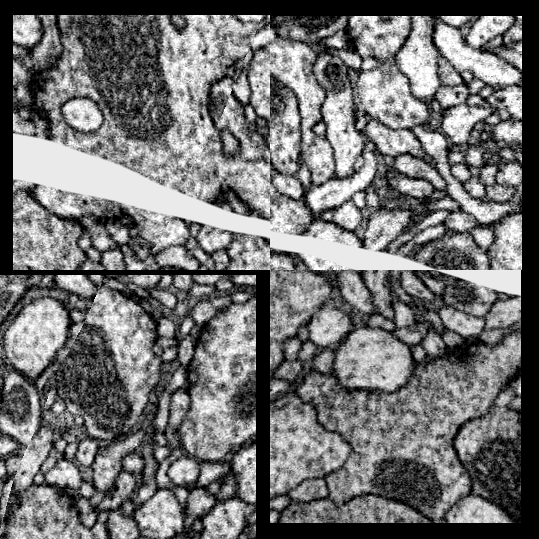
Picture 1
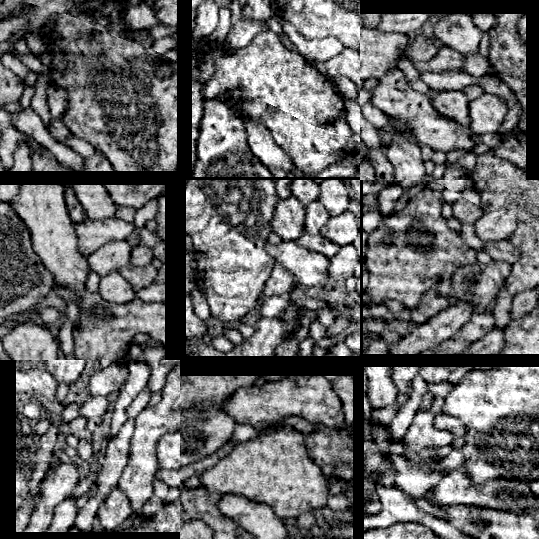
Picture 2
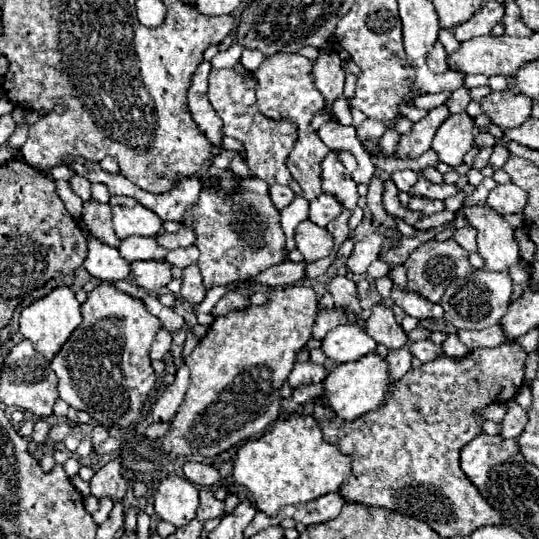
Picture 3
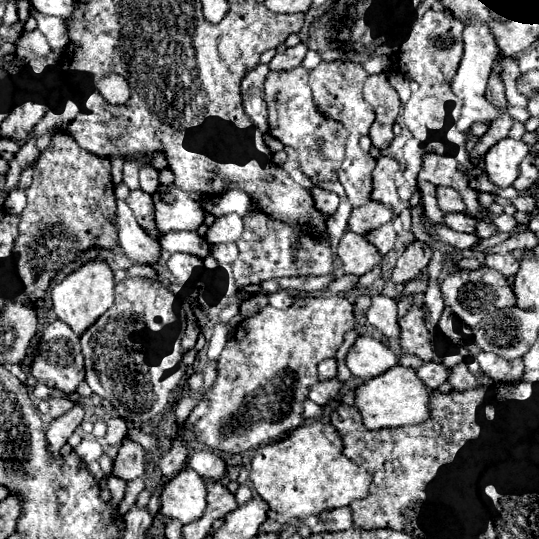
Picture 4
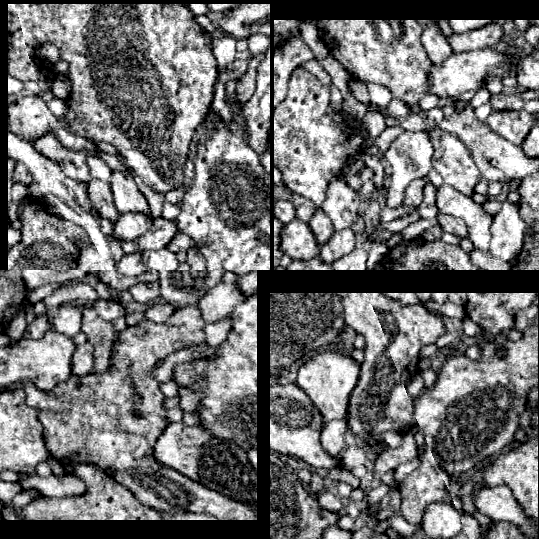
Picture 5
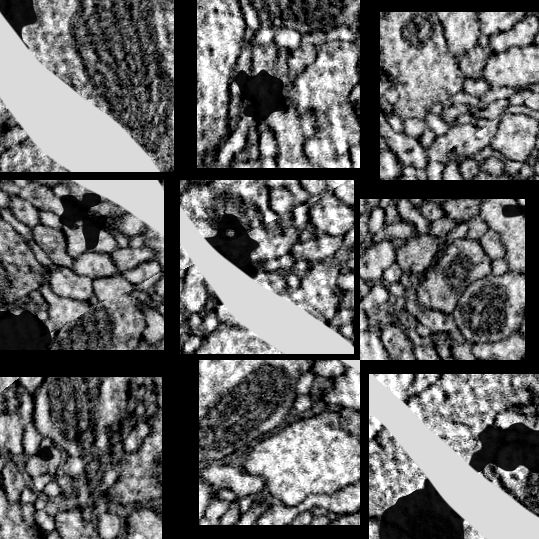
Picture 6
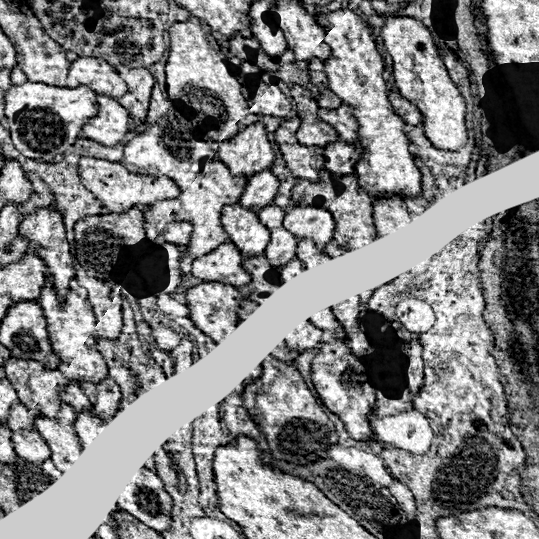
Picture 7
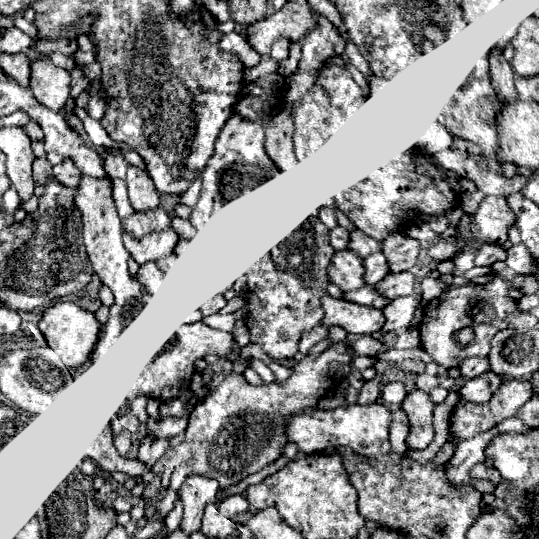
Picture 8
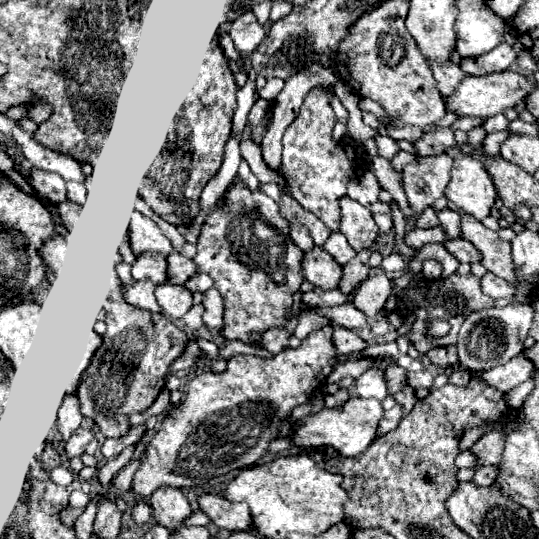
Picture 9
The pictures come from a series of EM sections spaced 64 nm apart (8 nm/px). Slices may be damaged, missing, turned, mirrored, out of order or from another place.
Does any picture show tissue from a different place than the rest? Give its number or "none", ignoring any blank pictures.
7

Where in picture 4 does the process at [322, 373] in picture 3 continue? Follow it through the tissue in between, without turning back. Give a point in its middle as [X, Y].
[323, 393]

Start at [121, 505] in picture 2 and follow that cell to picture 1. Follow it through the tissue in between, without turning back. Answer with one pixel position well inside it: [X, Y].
[107, 464]

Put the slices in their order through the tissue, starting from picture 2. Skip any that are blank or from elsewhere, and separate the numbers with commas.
2, 8, 5, 9, 6, 3, 4, 1

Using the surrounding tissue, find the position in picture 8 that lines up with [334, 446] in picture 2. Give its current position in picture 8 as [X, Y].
[375, 477]

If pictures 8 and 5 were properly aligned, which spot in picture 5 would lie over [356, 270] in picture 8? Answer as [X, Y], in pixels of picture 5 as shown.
[302, 238]

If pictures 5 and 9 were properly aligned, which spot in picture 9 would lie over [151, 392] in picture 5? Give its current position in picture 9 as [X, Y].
[440, 455]

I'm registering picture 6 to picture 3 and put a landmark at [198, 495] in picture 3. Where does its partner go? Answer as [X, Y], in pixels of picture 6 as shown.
[212, 494]

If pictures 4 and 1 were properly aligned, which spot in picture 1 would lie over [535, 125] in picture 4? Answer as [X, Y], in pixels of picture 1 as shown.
[487, 93]

